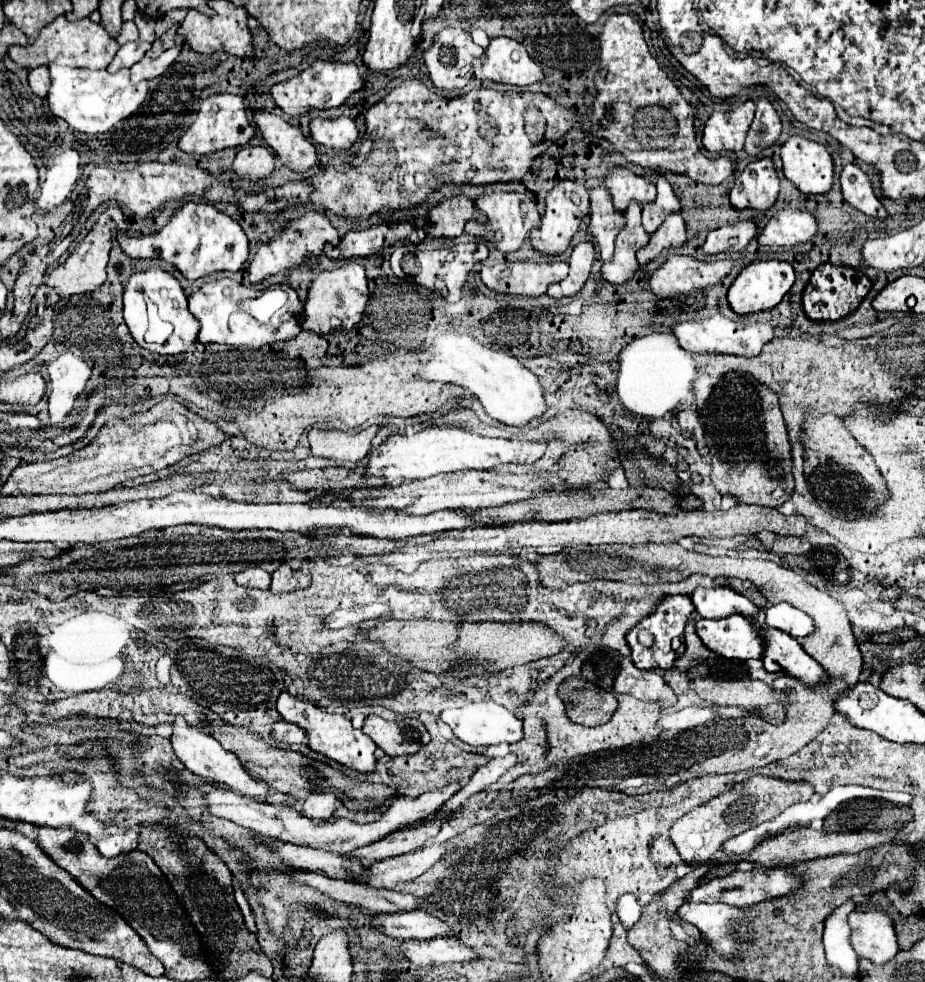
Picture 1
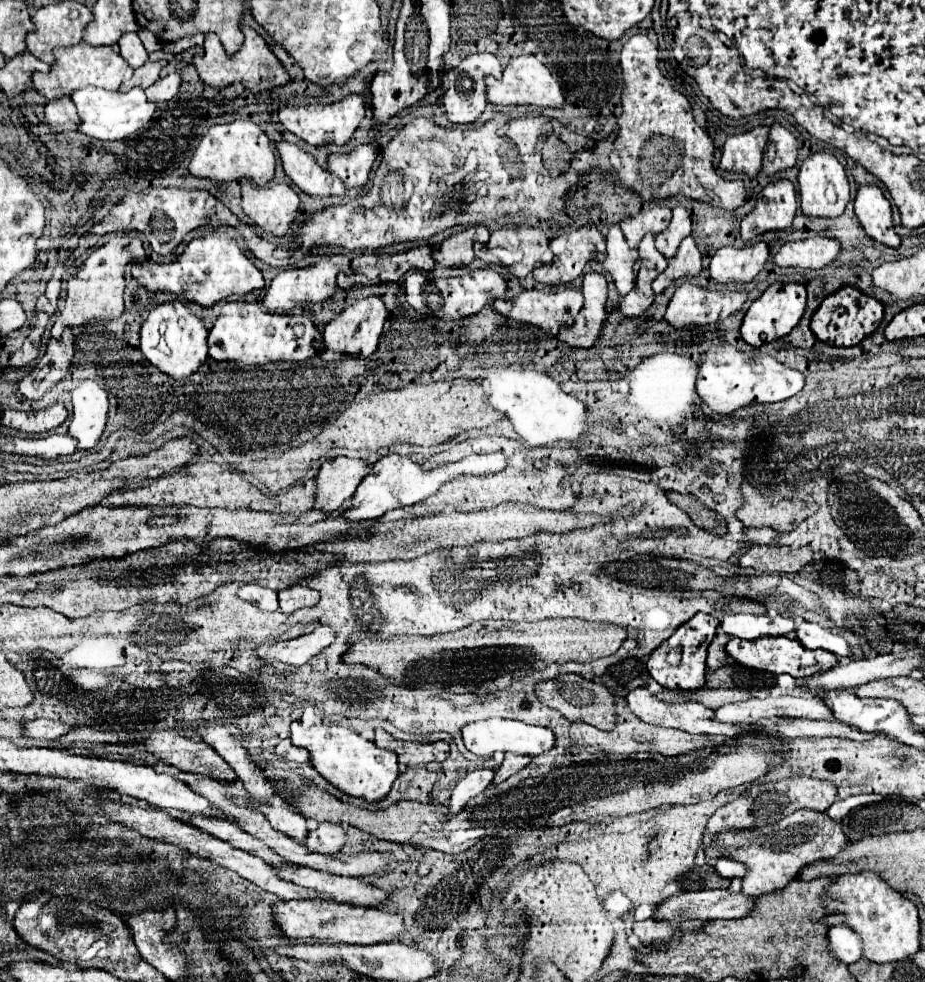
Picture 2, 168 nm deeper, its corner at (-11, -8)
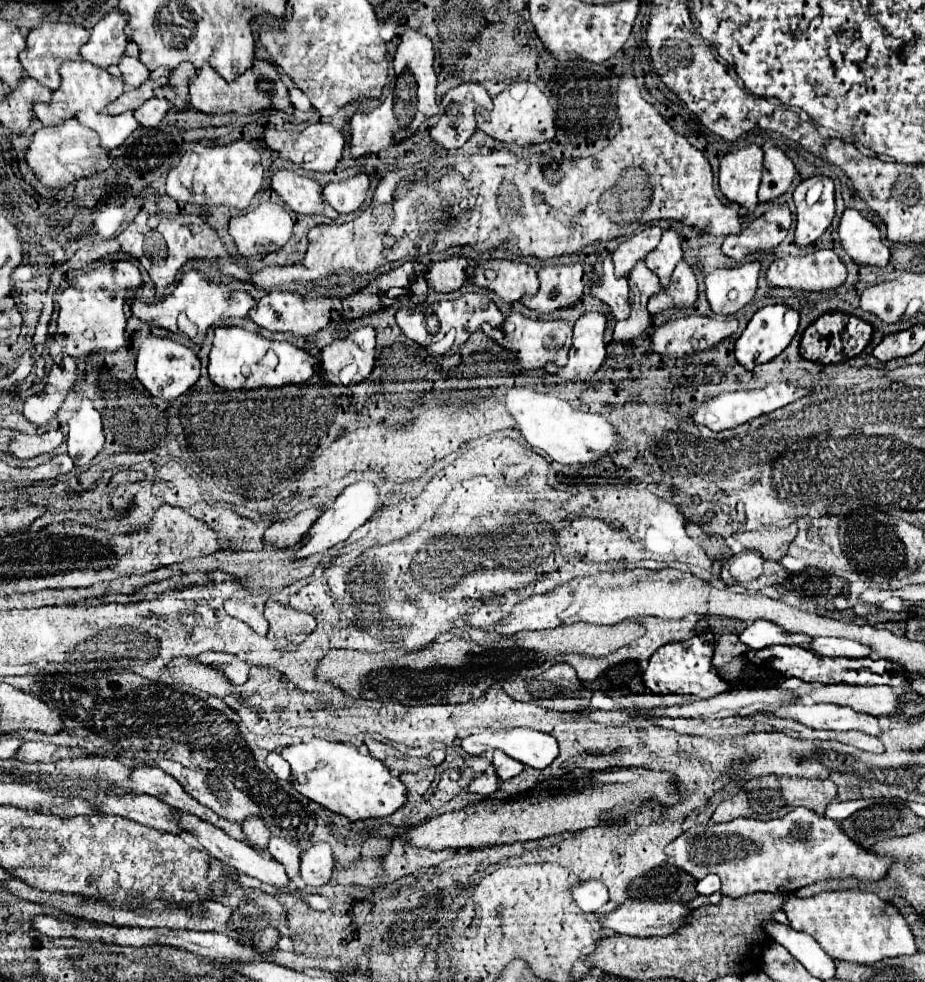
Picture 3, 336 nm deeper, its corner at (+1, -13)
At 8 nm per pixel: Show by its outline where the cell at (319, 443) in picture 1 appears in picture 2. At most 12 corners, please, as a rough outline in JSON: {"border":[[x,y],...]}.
{"border":[[325,461],[315,479],[313,509],[327,515],[353,495],[369,465]]}

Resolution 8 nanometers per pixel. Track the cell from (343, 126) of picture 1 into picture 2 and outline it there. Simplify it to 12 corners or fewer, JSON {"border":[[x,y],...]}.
{"border":[[361,145],[329,155],[329,171],[347,189],[367,185],[377,153]]}

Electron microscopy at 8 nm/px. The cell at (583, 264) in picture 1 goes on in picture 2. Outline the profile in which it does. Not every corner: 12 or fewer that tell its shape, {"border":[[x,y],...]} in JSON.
{"border":[[583,277],[585,305],[559,339],[591,349],[603,337],[607,281]]}

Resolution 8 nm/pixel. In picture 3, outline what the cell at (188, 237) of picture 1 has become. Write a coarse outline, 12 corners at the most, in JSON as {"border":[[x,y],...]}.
{"border":[[191,268],[173,294],[131,312],[177,332],[185,314],[205,334],[231,316],[243,318],[257,302],[245,290],[207,280]]}

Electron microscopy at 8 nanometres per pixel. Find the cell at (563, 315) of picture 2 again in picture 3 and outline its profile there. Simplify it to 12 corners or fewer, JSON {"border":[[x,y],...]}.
{"border":[[511,312],[503,346],[525,370],[563,364],[571,346],[567,320]]}

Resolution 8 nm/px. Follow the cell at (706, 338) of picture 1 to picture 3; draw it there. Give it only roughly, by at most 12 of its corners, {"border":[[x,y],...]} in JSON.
{"border":[[787,382],[705,398],[693,420],[721,432],[809,394]]}

